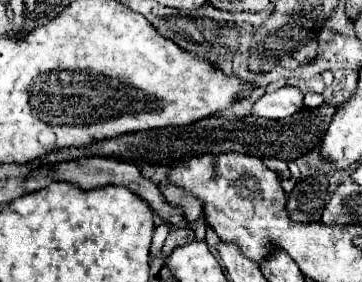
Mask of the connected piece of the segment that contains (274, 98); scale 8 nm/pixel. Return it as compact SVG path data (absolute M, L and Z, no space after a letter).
M284 86L272 94L264 94L254 106L252 114L268 120L280 120L288 118L302 110L302 98L304 94L292 86Z

